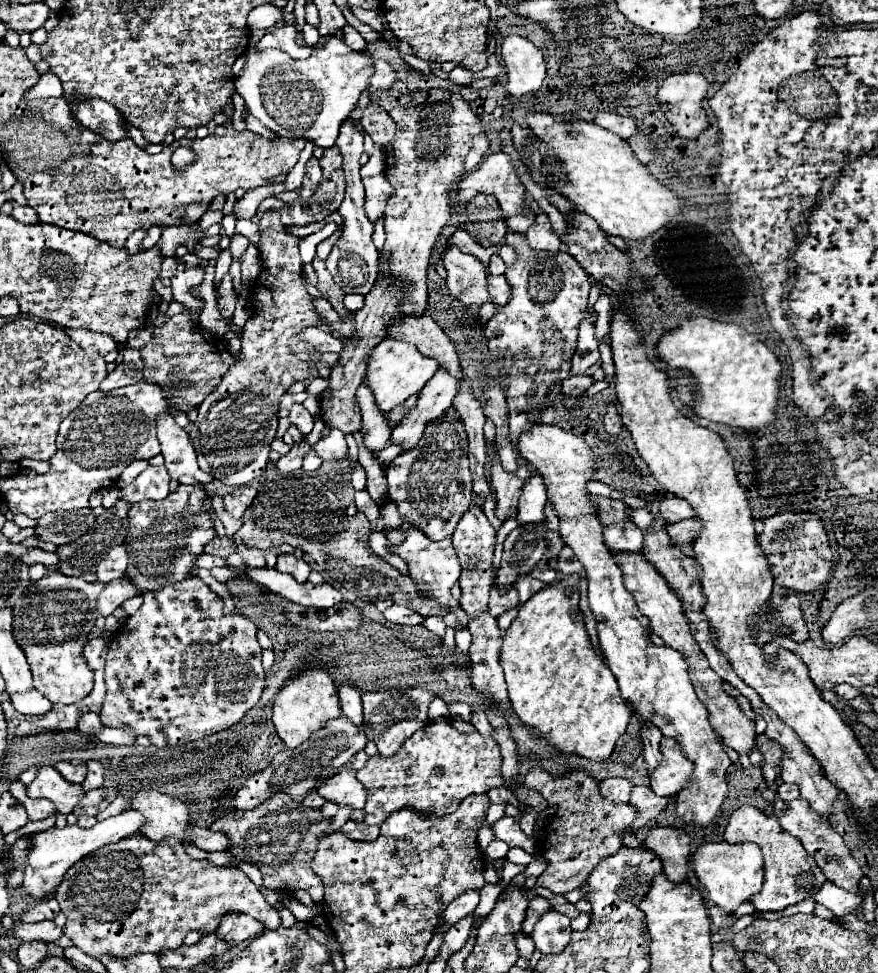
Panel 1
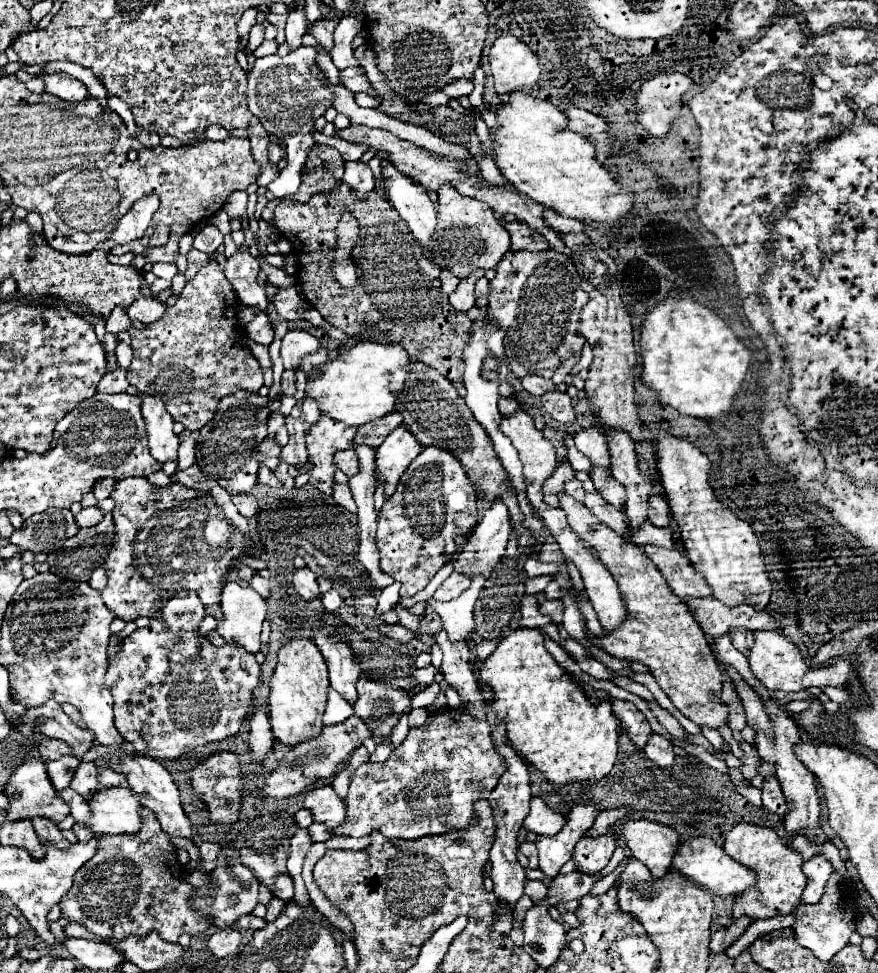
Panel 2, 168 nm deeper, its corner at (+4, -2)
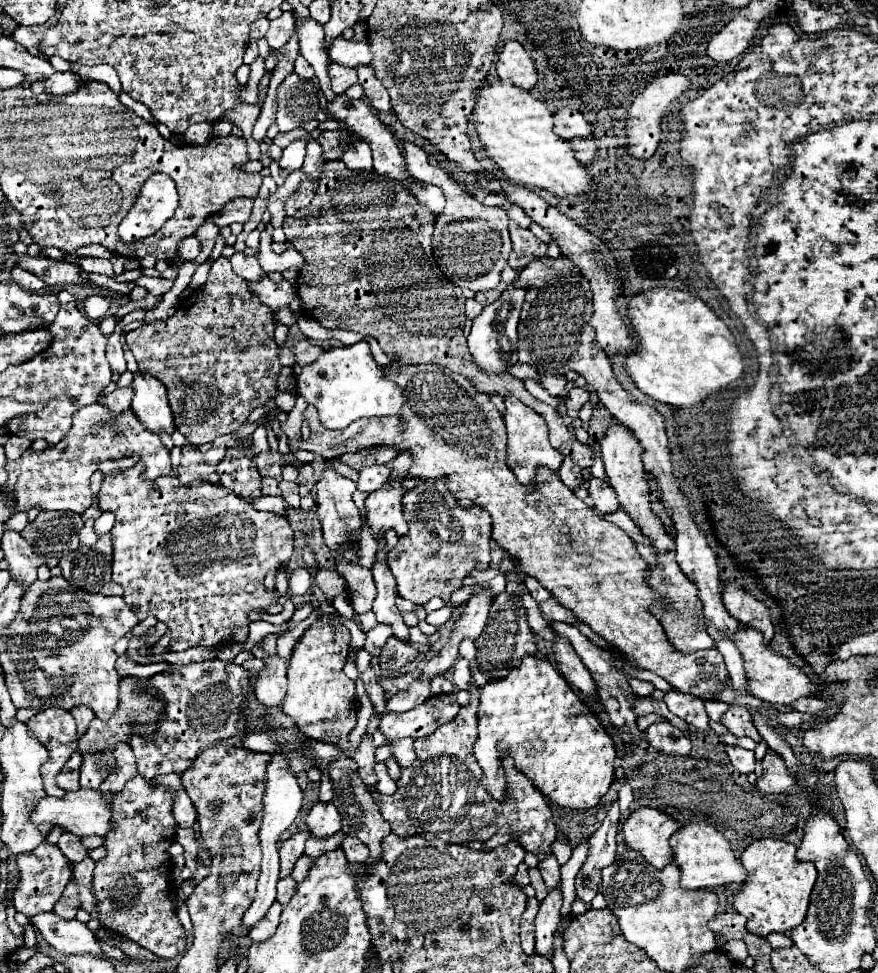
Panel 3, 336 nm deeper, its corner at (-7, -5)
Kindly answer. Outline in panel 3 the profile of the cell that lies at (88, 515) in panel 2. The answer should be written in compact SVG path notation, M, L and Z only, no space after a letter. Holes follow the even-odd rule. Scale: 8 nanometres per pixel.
M89 519L89 521L85 521L85 525L83 525L83 529L81 529L81 533L79 533L79 539L81 539L81 545L87 545L87 547L91 547L91 545L95 545L95 541L99 539L99 535L95 533L95 529L93 529L93 519Z

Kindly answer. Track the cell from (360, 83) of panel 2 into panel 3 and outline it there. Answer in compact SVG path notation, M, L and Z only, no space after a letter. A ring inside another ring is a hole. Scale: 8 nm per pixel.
M331 63L329 75L331 75L331 85L333 85L331 89L335 93L343 93L347 87L351 87L359 81L357 71L353 67L343 67L343 65L335 65L335 63Z

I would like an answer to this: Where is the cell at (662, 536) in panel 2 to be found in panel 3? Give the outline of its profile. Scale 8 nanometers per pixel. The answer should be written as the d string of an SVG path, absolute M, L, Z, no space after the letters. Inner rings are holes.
M619 509L619 511L615 511L615 513L611 513L611 515L603 515L603 519L607 519L607 521L611 521L613 525L617 525L619 529L623 529L635 543L645 543L645 545L653 545L653 541L647 537L647 535L643 535L641 533L641 529L639 529L639 525L631 519L631 515L627 515L627 511L623 511L623 509Z

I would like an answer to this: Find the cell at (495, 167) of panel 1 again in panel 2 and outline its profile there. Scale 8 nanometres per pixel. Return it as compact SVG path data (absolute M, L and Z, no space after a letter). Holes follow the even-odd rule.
M440 186L438 190L438 224L432 234L436 244L432 246L430 260L440 270L450 270L452 276L464 280L476 270L490 270L504 258L510 250L510 236L504 226L496 220L494 210L476 200L458 194L452 186Z

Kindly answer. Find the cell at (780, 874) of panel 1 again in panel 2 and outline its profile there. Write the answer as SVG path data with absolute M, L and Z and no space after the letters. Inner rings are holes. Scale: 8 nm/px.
M736 824L726 836L724 850L736 862L756 872L756 884L734 898L734 906L732 906L734 920L742 916L758 920L758 918L772 918L778 914L790 914L796 908L796 904L800 904L802 890L808 884L802 872L804 860L798 852L786 846L772 828L754 826L754 824Z

